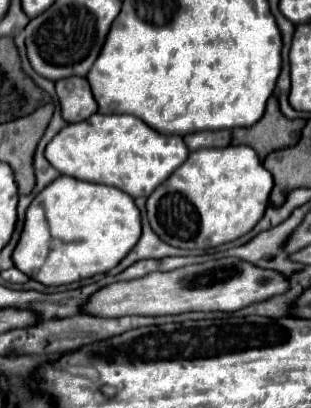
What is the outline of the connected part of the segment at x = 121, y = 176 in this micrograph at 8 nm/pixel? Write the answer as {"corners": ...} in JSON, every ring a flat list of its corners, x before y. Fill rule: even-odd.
{"corners":[[93,114,85,122,67,124,45,148,47,160,71,178,107,184,125,190,129,196,149,196,163,184,189,156,183,136,169,136,149,128,141,118,131,114]]}

